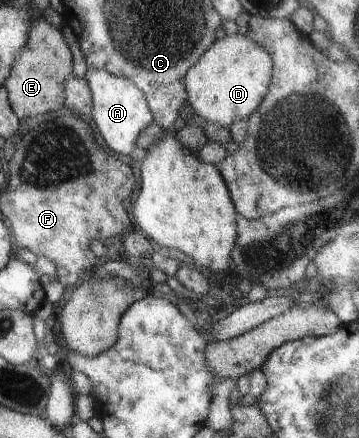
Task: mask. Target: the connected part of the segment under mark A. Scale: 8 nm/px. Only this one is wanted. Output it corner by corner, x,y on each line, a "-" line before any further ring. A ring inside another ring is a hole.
88,68
85,80
93,101
92,119
104,143
116,151
118,157
126,158
136,148
136,138
153,121
153,115
142,90
128,78
112,75
100,68

